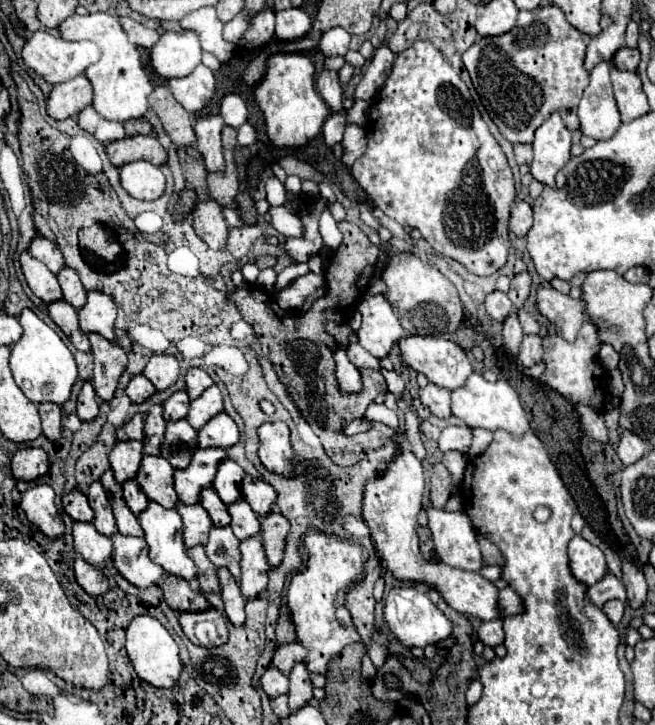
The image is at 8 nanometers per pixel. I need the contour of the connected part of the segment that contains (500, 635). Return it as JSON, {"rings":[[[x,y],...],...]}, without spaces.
{"rings":[[[487,621],[487,623],[481,623],[479,627],[479,639],[489,645],[489,647],[497,647],[503,643],[505,639],[505,633],[503,633],[503,625],[501,621]]]}

